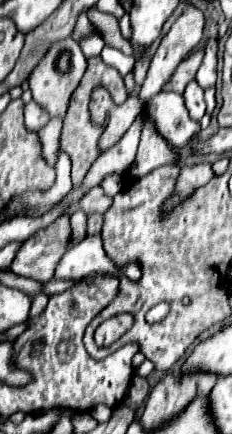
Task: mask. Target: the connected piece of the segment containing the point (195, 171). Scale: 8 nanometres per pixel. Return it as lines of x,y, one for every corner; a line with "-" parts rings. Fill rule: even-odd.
210,162
184,166
182,172
180,172
180,178
178,178
178,184
176,184
176,194
170,200
170,206
176,204
178,200
186,198
186,194
190,194
194,188
204,186
212,176
214,176
214,172
212,172
212,164

